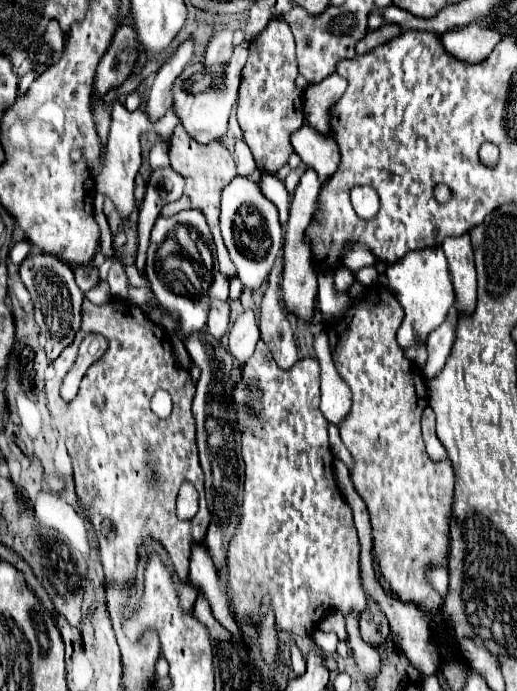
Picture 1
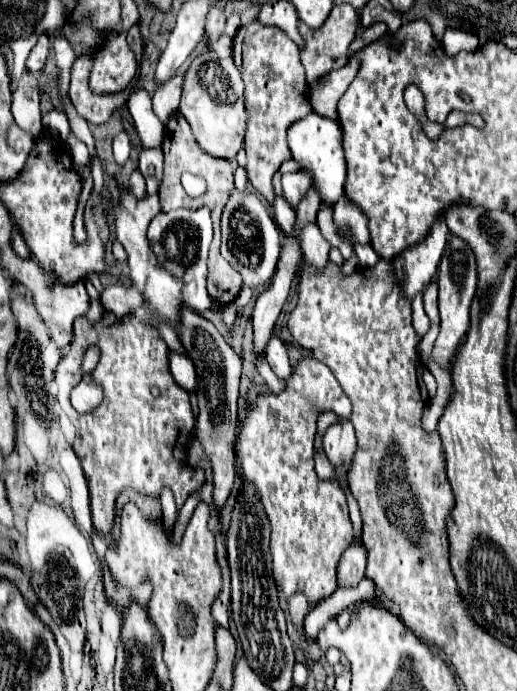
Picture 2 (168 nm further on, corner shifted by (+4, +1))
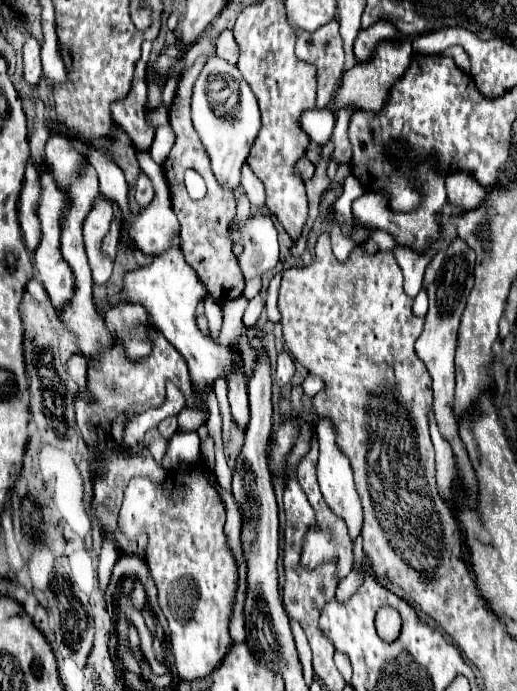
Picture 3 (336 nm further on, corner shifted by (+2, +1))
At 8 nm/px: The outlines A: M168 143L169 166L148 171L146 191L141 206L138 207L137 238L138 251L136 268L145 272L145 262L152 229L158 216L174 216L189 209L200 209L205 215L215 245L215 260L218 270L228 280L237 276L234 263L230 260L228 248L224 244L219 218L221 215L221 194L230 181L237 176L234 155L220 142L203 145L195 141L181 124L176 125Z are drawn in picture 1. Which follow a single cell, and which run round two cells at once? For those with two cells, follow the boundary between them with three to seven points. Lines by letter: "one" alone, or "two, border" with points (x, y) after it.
A: two, border (169, 166), (183, 178), (184, 187), (176, 200), (168, 202), (160, 210), (161, 215)

